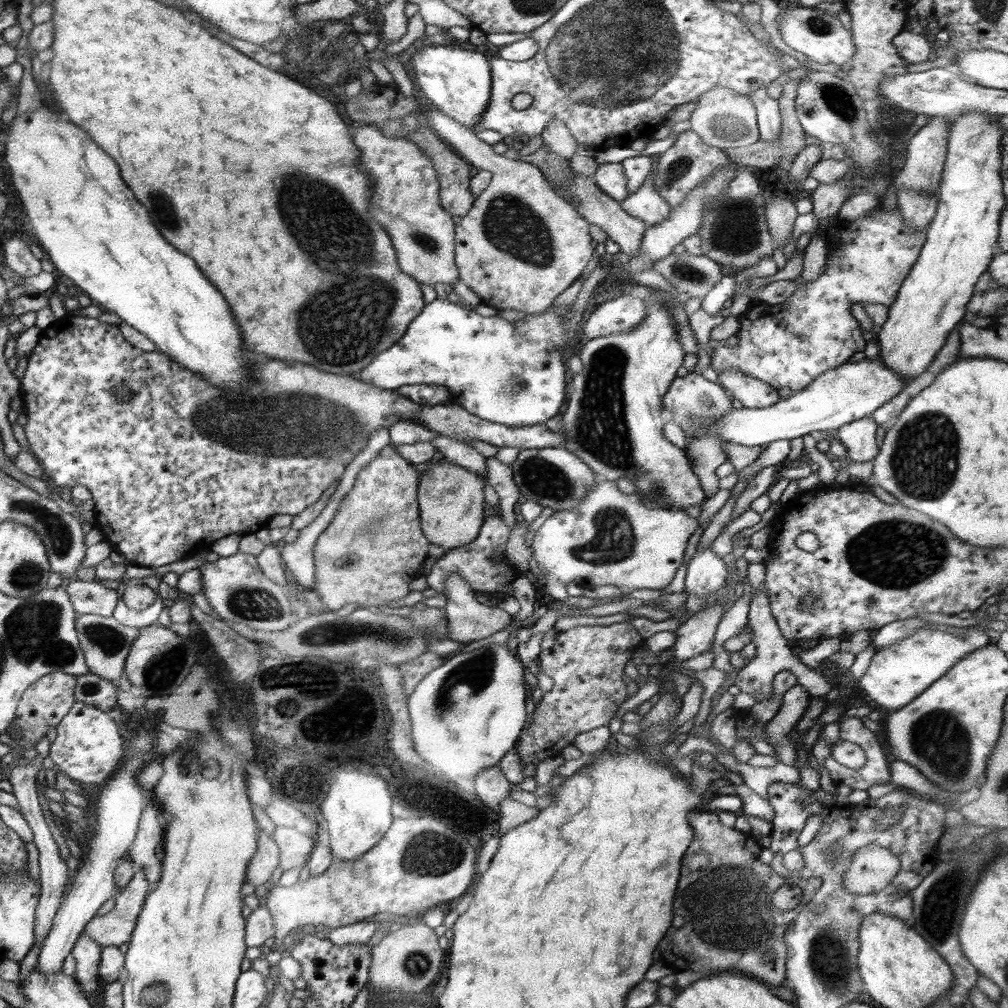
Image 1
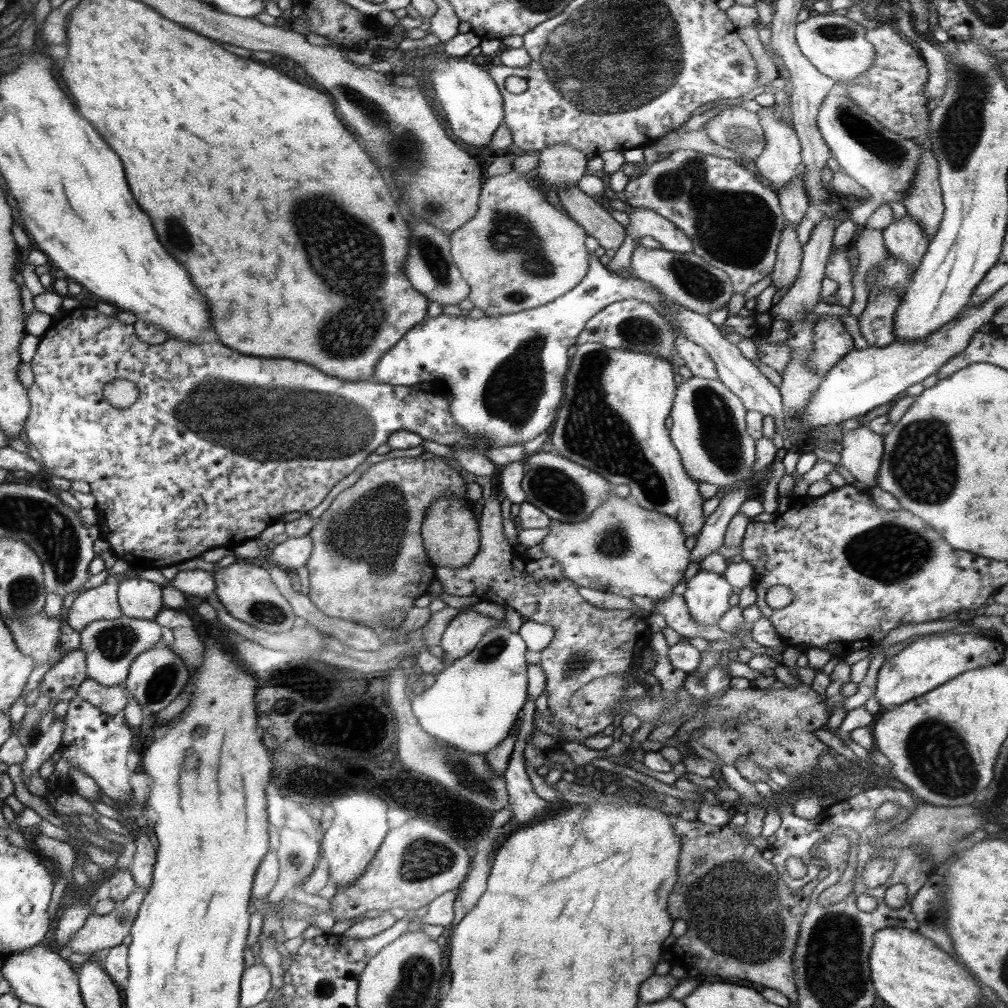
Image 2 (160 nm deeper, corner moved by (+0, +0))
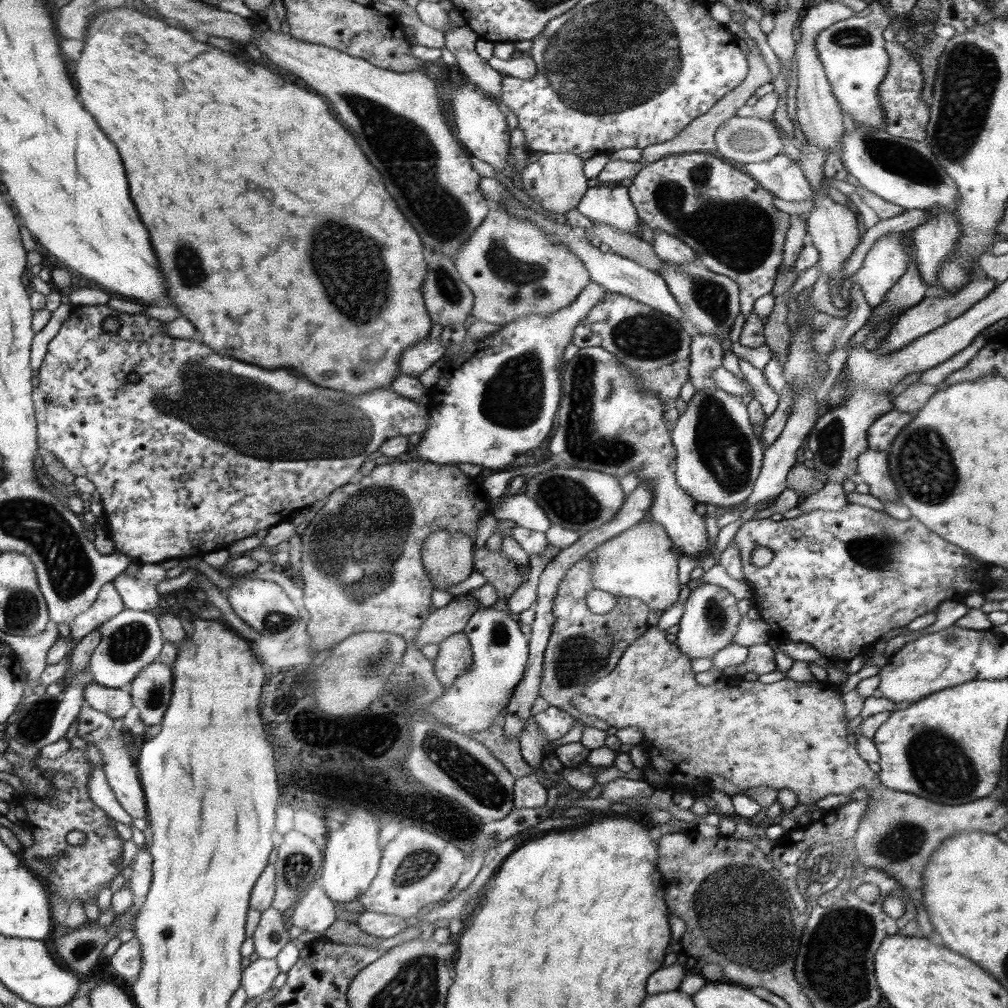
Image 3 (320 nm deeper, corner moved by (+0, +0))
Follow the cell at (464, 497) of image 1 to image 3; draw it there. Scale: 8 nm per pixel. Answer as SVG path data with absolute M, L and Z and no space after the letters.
M444 529L428 535L421 548L421 559L434 589L447 590L447 586L460 584L474 572L474 541L464 533L450 533Z

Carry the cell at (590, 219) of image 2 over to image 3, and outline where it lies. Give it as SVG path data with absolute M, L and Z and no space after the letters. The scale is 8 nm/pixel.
M595 220L592 222L594 225L589 232L599 236L602 243L607 244L620 256L633 260L636 264L655 273L663 268L663 264L651 243L613 226L595 222Z

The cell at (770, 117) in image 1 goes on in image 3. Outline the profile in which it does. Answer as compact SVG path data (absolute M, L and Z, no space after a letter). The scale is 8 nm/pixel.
M784 152L772 160L744 165L744 171L755 176L762 188L786 202L802 202L813 196L801 166Z

